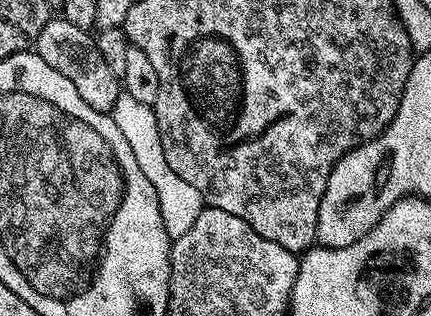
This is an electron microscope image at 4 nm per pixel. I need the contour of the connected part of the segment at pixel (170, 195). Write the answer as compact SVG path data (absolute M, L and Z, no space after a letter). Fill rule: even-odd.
M120 94L109 115L117 122L117 130L125 134L125 142L129 142L129 147L137 157L137 166L141 166L145 178L153 182L153 190L157 190L157 202L161 206L161 218L168 236L174 238L189 230L189 226L193 226L193 222L197 222L202 214L205 201L201 193L193 190L189 182L185 182L185 178L177 178L177 174L173 174L173 169L169 167L169 162L165 162L165 150L161 146L154 107L145 102L137 102L137 98Z

